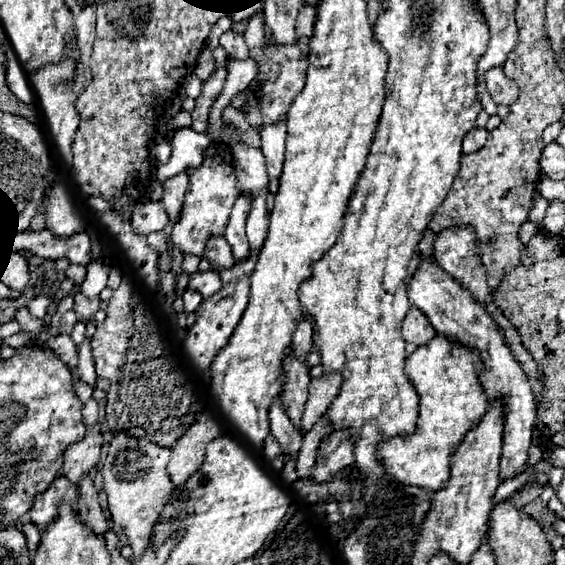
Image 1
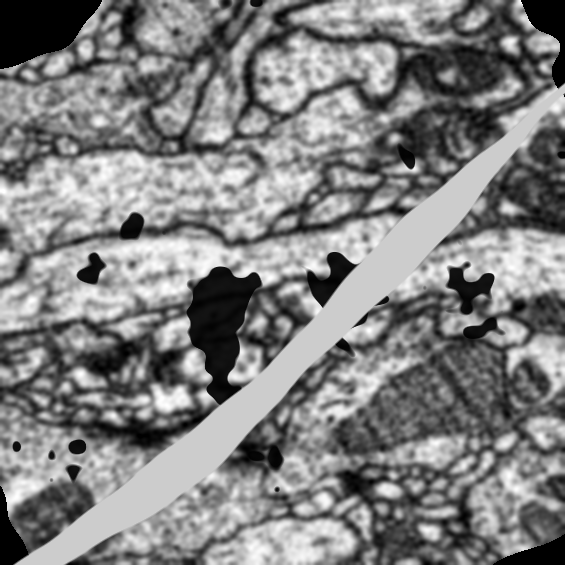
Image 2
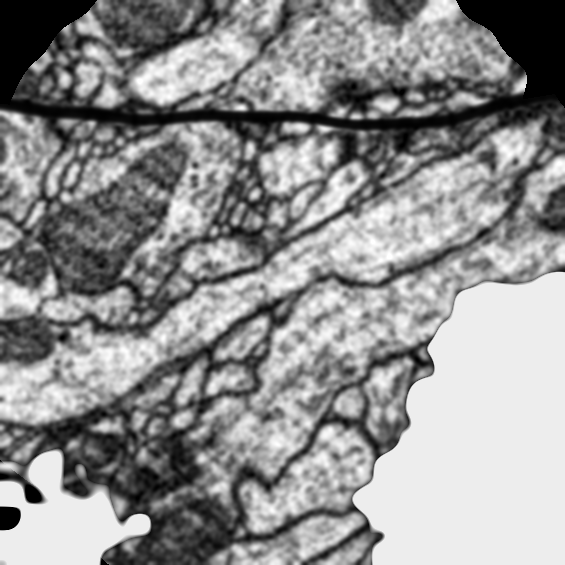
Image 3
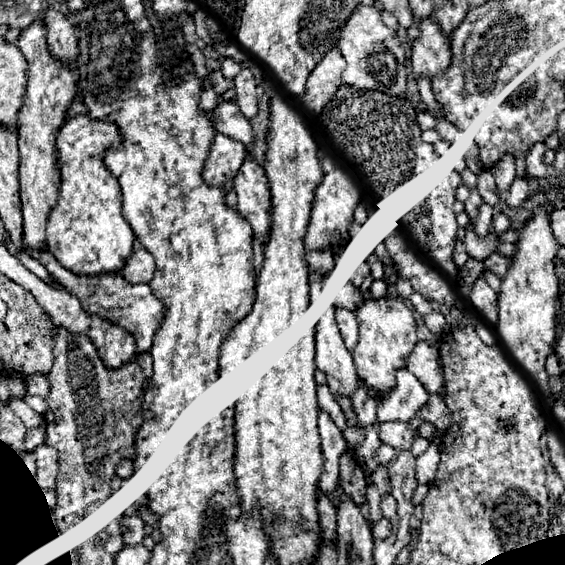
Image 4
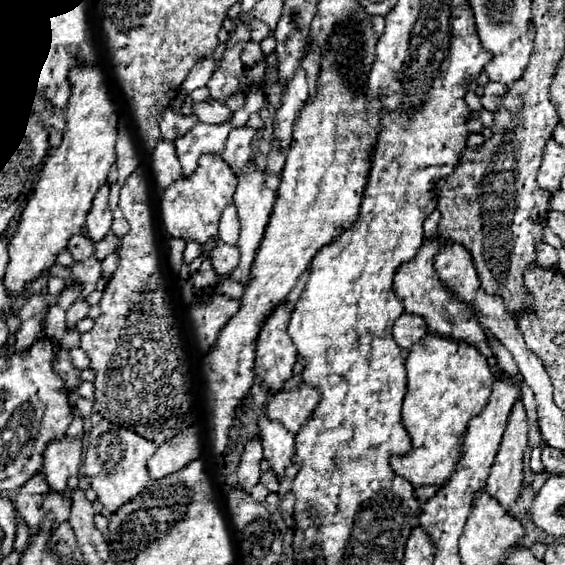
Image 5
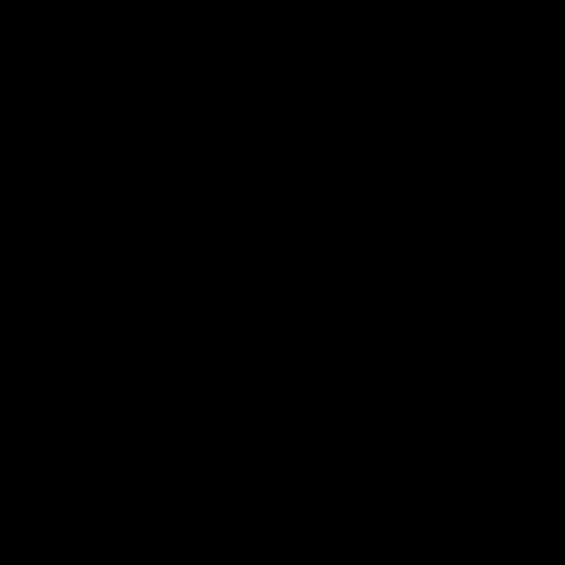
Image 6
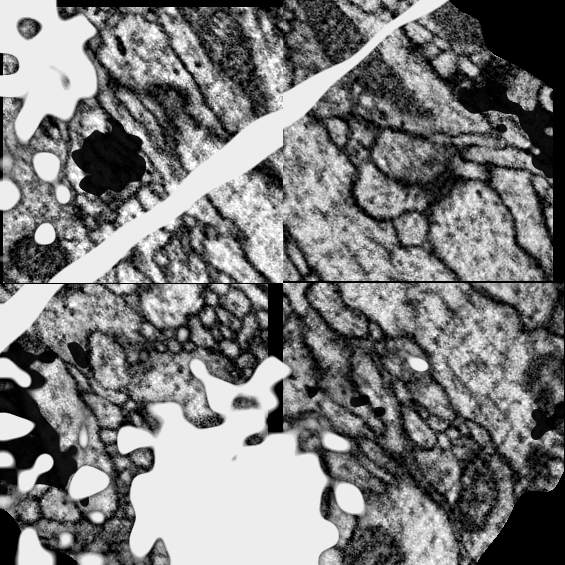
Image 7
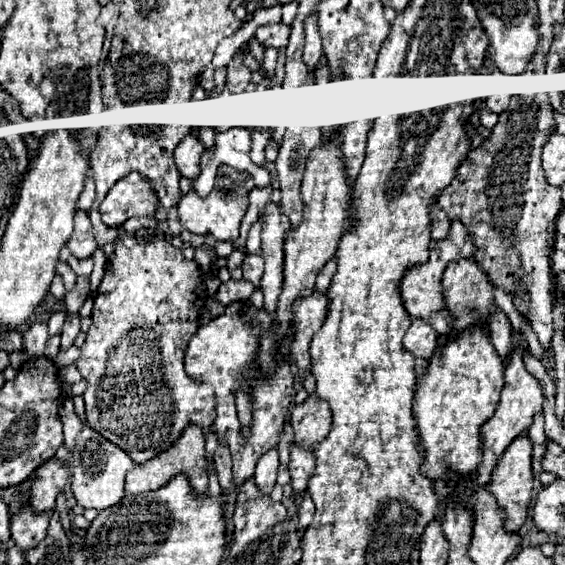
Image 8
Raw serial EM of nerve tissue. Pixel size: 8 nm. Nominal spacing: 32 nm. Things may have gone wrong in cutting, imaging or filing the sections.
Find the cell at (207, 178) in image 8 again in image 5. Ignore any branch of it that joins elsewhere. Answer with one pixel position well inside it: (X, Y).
(209, 139)

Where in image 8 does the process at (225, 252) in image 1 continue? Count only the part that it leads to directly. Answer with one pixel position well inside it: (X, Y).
(253, 269)

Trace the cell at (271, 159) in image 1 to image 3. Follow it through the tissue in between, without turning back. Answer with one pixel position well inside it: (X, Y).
(404, 164)

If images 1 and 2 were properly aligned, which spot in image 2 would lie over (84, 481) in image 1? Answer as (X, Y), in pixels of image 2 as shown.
(562, 418)

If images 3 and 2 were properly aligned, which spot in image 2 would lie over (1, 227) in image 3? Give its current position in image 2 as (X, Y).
(546, 440)

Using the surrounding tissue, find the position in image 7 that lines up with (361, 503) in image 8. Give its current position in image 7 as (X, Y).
(515, 393)

